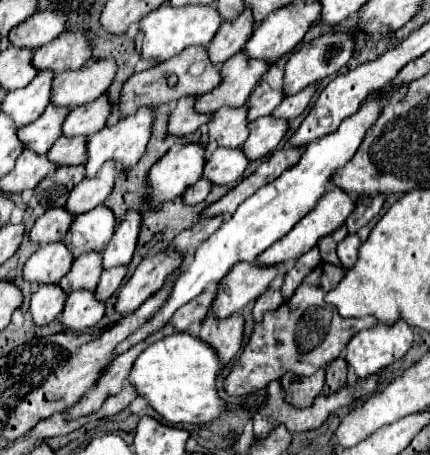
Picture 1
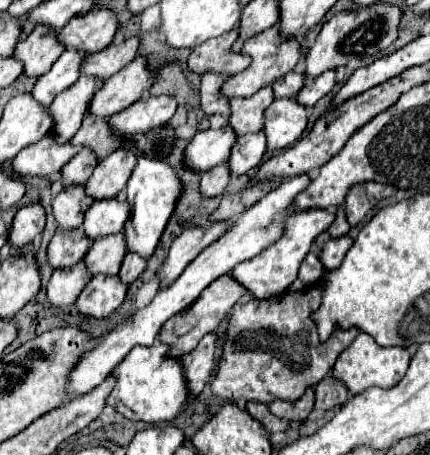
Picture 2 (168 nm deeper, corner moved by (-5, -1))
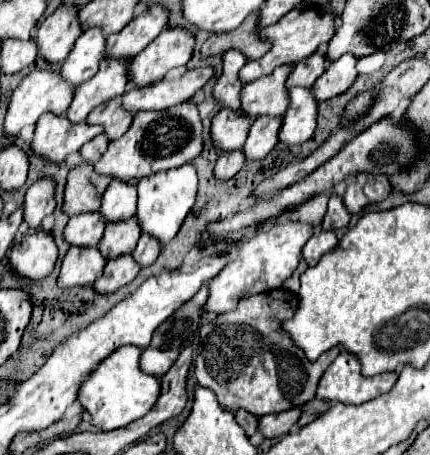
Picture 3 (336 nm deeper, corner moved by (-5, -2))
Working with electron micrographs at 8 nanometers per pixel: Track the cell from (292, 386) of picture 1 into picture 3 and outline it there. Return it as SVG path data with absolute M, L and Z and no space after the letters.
M291 408L289 412L261 416L259 432L265 434L265 438L281 438L283 434L291 432L291 428L297 424L299 416L301 416L301 408Z

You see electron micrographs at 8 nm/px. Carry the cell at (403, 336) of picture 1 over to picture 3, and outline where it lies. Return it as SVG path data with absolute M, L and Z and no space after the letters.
M343 350L321 376L319 388L317 388L317 398L331 400L331 402L345 402L345 404L361 404L361 402L371 400L373 396L389 392L395 382L397 382L397 372L383 372L383 374L371 376L371 378L361 376L361 360L357 360L357 356L353 356L351 352Z

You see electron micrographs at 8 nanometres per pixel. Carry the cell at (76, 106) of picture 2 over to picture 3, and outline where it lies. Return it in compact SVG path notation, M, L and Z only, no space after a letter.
M105 58L99 64L97 74L91 80L87 80L75 88L75 96L73 96L73 102L67 112L69 122L83 124L87 114L95 106L99 106L115 96L121 96L125 90L127 90L127 62Z

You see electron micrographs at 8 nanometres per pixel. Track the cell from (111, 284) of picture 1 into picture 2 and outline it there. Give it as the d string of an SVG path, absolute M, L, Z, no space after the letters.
M127 253L123 265L121 265L121 271L119 271L119 277L125 279L125 283L133 283L147 267L147 261L143 257L139 257L137 253Z

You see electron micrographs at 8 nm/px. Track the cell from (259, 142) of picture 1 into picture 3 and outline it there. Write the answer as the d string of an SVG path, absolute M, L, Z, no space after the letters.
M307 88L289 90L289 108L283 114L283 124L279 128L279 142L289 146L303 144L311 138L317 122L317 102Z

